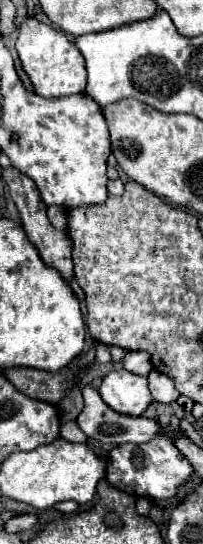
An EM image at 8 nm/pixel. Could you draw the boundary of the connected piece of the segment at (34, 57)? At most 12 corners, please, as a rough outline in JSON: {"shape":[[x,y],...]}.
{"shape":[[26,18],[16,52],[44,98],[84,92],[86,68],[58,28]]}

